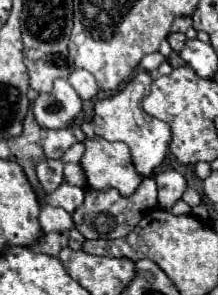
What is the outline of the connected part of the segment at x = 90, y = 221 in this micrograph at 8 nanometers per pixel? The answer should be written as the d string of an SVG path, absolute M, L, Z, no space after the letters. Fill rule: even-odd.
M146 177L130 197L122 197L116 189L108 189L108 191L86 189L84 203L74 211L72 217L74 217L74 227L86 239L118 239L118 237L126 237L150 207L152 209L156 207L156 183L152 177Z

